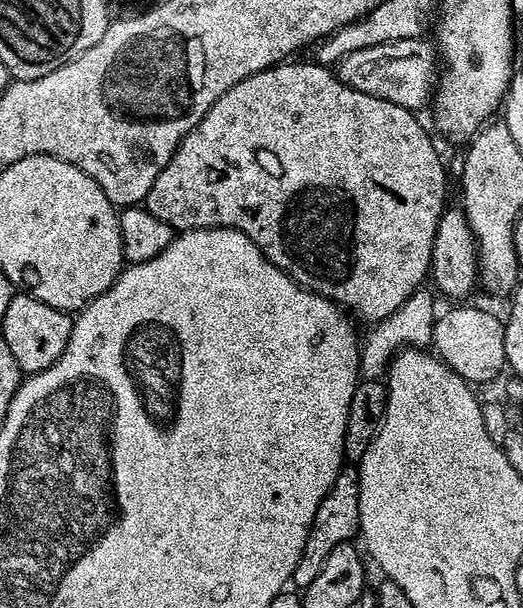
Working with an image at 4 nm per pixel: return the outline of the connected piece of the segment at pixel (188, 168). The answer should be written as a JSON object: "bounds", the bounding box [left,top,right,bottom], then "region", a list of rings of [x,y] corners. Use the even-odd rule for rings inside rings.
{"bounds":[145,60,447,324],"region":[[[288,60],[278,66],[270,66],[268,70],[257,72],[229,88],[225,96],[218,98],[205,112],[205,116],[181,140],[175,155],[161,168],[161,176],[153,180],[153,188],[149,188],[145,205],[157,220],[165,220],[177,232],[185,230],[204,230],[205,228],[233,228],[245,232],[257,248],[261,248],[273,265],[281,268],[296,282],[314,294],[325,296],[331,302],[338,302],[348,311],[355,310],[354,317],[360,323],[374,324],[384,322],[389,315],[397,312],[405,300],[416,293],[415,289],[428,281],[431,271],[431,258],[434,252],[434,238],[438,230],[447,202],[447,170],[439,159],[439,150],[431,143],[429,135],[423,131],[418,122],[416,111],[401,108],[401,104],[393,104],[389,100],[381,100],[377,96],[369,96],[365,92],[357,92],[357,88],[349,88],[343,83],[338,73],[318,61],[299,62]]]}

